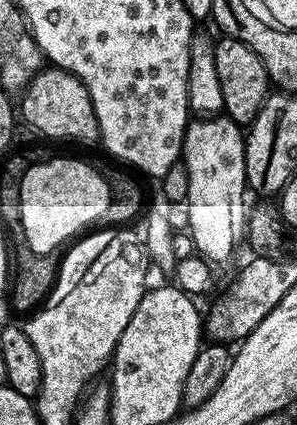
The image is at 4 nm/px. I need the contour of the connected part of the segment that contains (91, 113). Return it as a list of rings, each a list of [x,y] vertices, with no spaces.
[[[43,68],[42,72],[30,80],[21,97],[21,120],[23,117],[36,132],[54,141],[79,141],[82,145],[90,145],[93,141],[95,144],[99,140],[98,120],[88,95],[88,87],[84,87],[82,80],[66,69]]]

